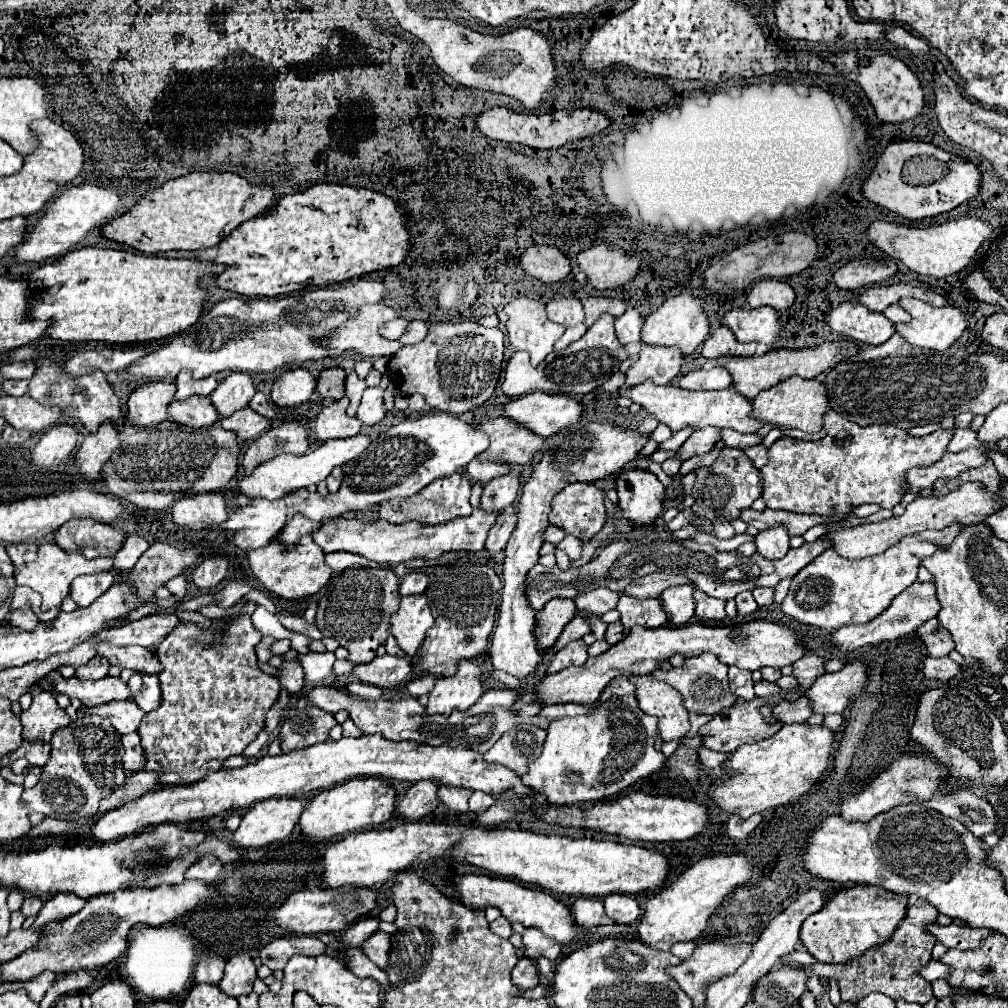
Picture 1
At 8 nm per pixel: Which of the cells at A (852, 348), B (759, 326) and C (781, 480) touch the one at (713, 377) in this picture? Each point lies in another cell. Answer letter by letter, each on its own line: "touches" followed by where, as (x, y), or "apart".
A: touches (729, 374)
B: apart
C: apart

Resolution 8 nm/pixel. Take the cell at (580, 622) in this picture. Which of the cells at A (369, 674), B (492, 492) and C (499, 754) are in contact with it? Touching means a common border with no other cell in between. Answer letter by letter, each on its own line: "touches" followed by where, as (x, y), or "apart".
A: apart
B: apart
C: apart

